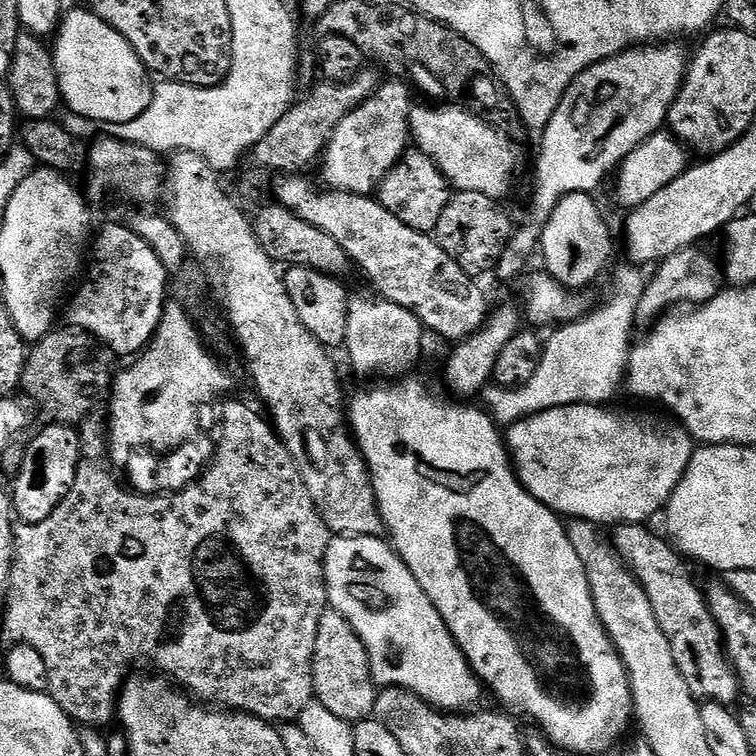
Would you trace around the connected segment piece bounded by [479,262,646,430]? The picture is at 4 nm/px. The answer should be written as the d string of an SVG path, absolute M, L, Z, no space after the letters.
M624 262L612 276L612 293L605 298L604 305L594 307L580 320L557 327L553 331L556 333L543 341L540 365L526 386L506 389L500 384L489 382L479 395L489 419L507 430L519 420L551 408L571 404L607 405L607 400L622 388L626 380L628 356L634 343L632 327L638 324L636 311L646 287L644 272L643 267Z

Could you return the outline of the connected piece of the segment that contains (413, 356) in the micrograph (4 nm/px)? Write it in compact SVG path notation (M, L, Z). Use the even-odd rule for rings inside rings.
M354 292L348 299L346 338L343 349L356 373L380 378L402 378L420 360L426 332L412 311L374 294Z

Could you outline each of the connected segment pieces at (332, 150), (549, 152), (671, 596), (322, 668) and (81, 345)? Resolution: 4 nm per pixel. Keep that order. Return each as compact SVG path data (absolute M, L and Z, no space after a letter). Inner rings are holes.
M381 83L353 112L346 114L332 131L328 147L322 153L324 180L331 191L353 192L372 196L386 174L404 159L410 148L410 117L414 107L412 96L404 84Z
M653 43L651 46L637 46L612 56L609 60L590 66L566 90L558 110L554 110L554 118L543 128L540 140L540 157L536 160L536 189L532 192L532 205L528 208L528 221L517 227L512 233L508 247L494 269L504 280L512 280L528 264L528 255L535 253L540 247L540 235L554 214L554 206L562 202L562 198L571 192L595 193L596 187L619 169L624 159L636 148L651 138L653 132L665 127L668 111L676 100L684 84L684 73L690 63L689 53L679 48L679 43Z
M621 524L613 532L616 533L610 536L610 543L650 600L650 606L658 618L658 626L662 626L662 634L666 634L666 642L670 642L670 654L674 654L674 663L682 673L682 678L686 678L686 686L690 686L690 694L700 702L735 705L735 700L742 696L740 680L724 653L724 644L708 610L705 593L692 581L687 568L689 565L682 559L681 553L663 535L655 536L644 524Z
M325 610L322 622L318 622L318 638L314 642L314 658L312 659L312 691L315 703L326 706L330 714L349 722L369 719L376 711L376 694L378 685L372 678L372 667L366 654L366 646L358 638L354 626L342 618L335 610Z
M53 330L48 332L41 340L35 341L28 348L28 361L20 379L20 388L30 399L36 400L37 406L40 407L40 416L44 419L44 422L79 426L87 416L93 415L94 408L92 408L92 404L99 402L100 395L103 392L105 395L110 384L110 372L108 376L107 370L104 369L108 360L99 352L101 349L94 343L93 337L79 330L67 331Z

